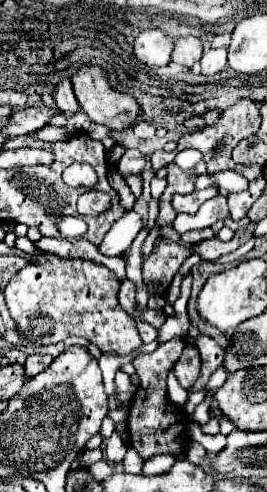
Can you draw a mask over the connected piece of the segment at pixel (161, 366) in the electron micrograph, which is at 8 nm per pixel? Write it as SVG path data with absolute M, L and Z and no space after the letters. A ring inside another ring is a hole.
M175 337L167 341L165 345L159 345L153 353L139 354L133 359L135 373L139 375L139 391L133 395L129 403L127 433L129 433L129 445L141 455L143 461L161 453L169 453L169 455L185 459L187 417L181 407L171 407L171 401L167 397L167 375L171 371L173 361L181 357L181 351L185 349L185 345L187 345L185 337ZM169 427L171 427L171 433L169 433Z

